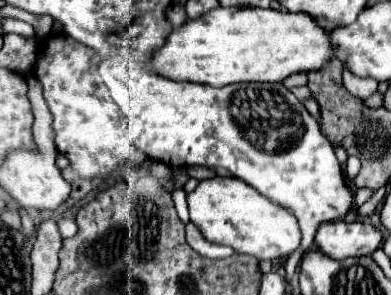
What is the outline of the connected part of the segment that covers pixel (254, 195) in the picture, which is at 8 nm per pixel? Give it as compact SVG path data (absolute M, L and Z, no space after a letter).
M233 177L203 179L187 193L191 223L211 243L229 245L235 253L253 255L259 259L277 259L293 253L301 243L301 231L291 211L275 205L247 183Z

